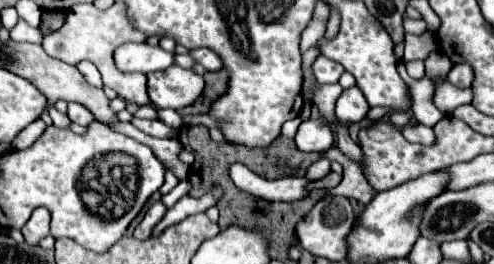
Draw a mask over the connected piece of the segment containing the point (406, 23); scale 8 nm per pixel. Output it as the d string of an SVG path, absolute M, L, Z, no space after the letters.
M403 19L403 27L406 32L412 33L412 34L422 34L427 31L427 24L423 19Z

